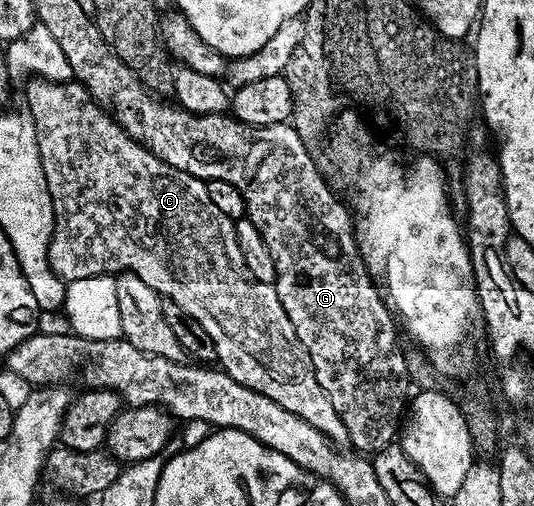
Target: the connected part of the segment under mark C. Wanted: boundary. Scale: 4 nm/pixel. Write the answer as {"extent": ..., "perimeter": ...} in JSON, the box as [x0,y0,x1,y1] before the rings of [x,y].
{"extent":[26,78,349,446],"perimeter":[[[41,78],[31,79],[30,82],[31,84],[26,88],[26,104],[30,107],[28,115],[36,134],[36,146],[44,170],[44,182],[48,182],[48,194],[52,198],[52,210],[54,211],[54,233],[48,246],[48,262],[55,276],[61,276],[67,282],[92,278],[103,273],[122,274],[127,272],[131,276],[138,276],[140,282],[148,282],[148,286],[152,286],[152,290],[156,290],[159,296],[176,302],[176,306],[180,306],[180,310],[188,310],[188,314],[192,314],[192,318],[196,318],[196,322],[200,322],[200,326],[204,326],[204,330],[208,330],[208,335],[212,337],[214,349],[218,355],[217,363],[220,365],[221,371],[227,372],[236,382],[272,398],[272,402],[284,406],[284,410],[304,418],[304,422],[316,426],[316,430],[323,432],[332,443],[339,446],[349,445],[348,430],[344,426],[344,422],[340,422],[340,414],[336,414],[336,406],[332,406],[328,394],[324,394],[314,373],[312,358],[306,347],[300,342],[300,338],[296,338],[296,330],[276,294],[274,285],[260,282],[254,277],[252,270],[248,270],[248,266],[244,262],[244,254],[240,250],[240,242],[236,238],[235,221],[229,220],[217,206],[212,206],[212,198],[208,198],[206,181],[196,178],[193,172],[176,170],[160,158],[153,156],[145,146],[131,138],[114,121],[113,115],[107,109],[103,108],[97,100],[91,98],[90,91],[84,85],[77,82],[55,82]]]}

